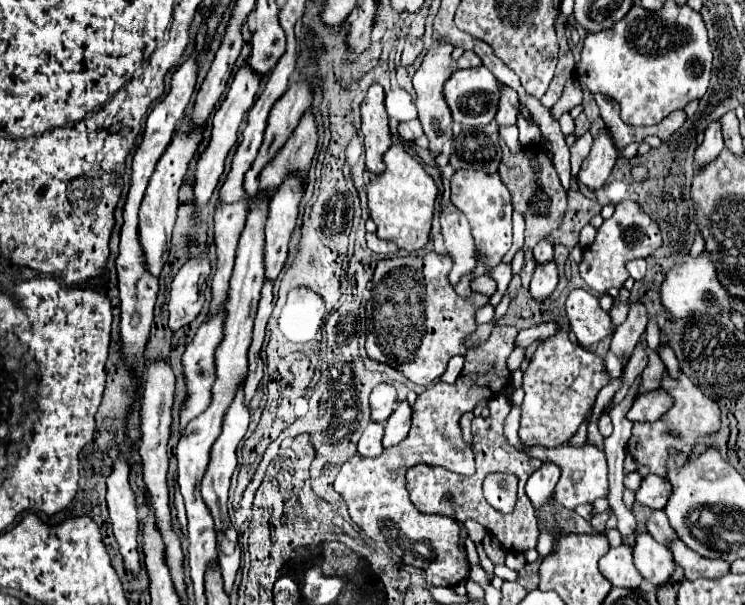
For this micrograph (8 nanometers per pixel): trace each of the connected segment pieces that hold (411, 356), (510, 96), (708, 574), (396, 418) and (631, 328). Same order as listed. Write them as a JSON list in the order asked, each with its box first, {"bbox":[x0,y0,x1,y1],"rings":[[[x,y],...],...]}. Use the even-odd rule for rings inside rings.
[{"bbox":[365,252,489,386],"rings":[[[429,252],[425,256],[405,256],[405,258],[395,256],[395,258],[381,260],[377,262],[373,274],[373,288],[371,288],[371,298],[367,300],[367,314],[365,314],[367,356],[375,362],[399,370],[399,374],[403,374],[415,384],[423,384],[423,386],[433,384],[445,372],[451,356],[465,354],[463,338],[473,334],[477,328],[475,310],[489,302],[489,298],[479,292],[471,292],[469,298],[455,294],[453,286],[449,284],[449,268],[453,268],[453,260],[449,260],[449,256]]]},{"bbox":[497,84,519,126],"rings":[[[501,84],[501,100],[499,100],[499,110],[497,110],[497,124],[499,126],[511,126],[515,124],[515,112],[519,106],[517,92],[505,84]]]},{"bbox":[669,540,729,578],"rings":[[[673,540],[669,544],[669,550],[673,554],[673,560],[677,566],[683,568],[685,578],[719,578],[729,574],[729,564],[725,560],[709,560],[703,556],[697,556],[691,548],[681,544],[681,540]]]},{"bbox":[383,402,411,448],"rings":[[[401,402],[395,412],[385,422],[385,434],[383,434],[383,448],[391,448],[405,440],[411,426],[411,406],[407,402]]]},{"bbox":[611,302,647,356],"rings":[[[633,302],[633,306],[629,306],[627,320],[617,328],[611,340],[611,350],[617,356],[631,354],[637,340],[645,332],[645,324],[647,324],[647,308],[643,306],[643,302]]]}]

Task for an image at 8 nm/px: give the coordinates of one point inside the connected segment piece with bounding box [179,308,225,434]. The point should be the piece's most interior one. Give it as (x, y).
(199, 359)

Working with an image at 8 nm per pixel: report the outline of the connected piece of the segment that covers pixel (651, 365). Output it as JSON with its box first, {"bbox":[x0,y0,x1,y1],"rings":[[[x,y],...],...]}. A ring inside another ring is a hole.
{"bbox":[637,355,665,396],"rings":[[[649,355],[648,366],[641,372],[642,384],[637,396],[659,387],[665,365],[659,355]]]}

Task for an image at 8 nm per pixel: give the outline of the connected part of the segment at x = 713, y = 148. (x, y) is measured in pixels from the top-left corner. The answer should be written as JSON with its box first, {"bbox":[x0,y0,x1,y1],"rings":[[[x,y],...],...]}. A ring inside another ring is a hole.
{"bbox":[695,120,723,168],"rings":[[[715,120],[705,128],[705,140],[703,144],[695,150],[695,162],[697,168],[701,168],[703,164],[715,160],[719,156],[719,152],[723,150],[723,136],[721,136],[721,122]]]}

